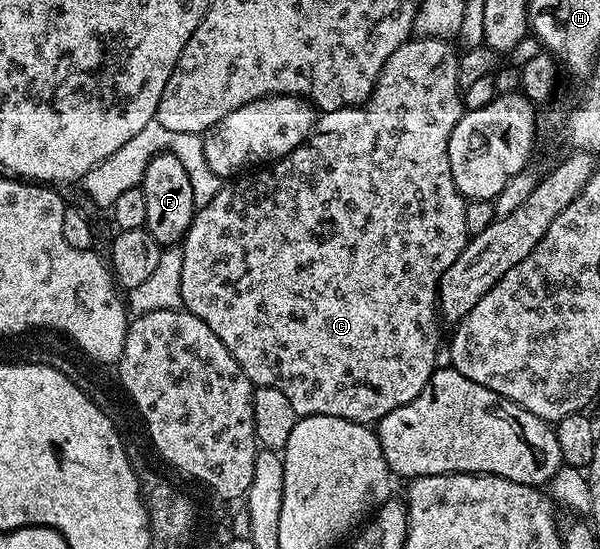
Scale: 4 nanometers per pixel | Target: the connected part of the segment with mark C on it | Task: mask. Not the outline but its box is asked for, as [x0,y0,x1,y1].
[181,36,469,424]

